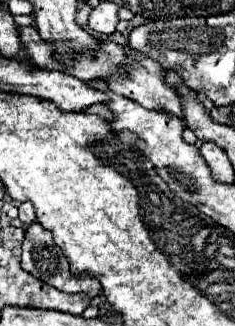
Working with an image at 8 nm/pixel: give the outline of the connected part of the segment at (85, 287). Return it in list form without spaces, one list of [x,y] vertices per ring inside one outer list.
[[[34,222],[32,226],[26,228],[26,238],[24,238],[24,242],[22,242],[22,268],[24,268],[26,272],[30,272],[32,276],[36,276],[38,280],[42,280],[42,282],[46,282],[46,284],[50,284],[50,286],[54,286],[54,288],[58,288],[58,290],[62,290],[62,292],[70,292],[70,294],[84,292],[84,294],[88,294],[90,298],[94,298],[94,296],[100,294],[100,282],[98,282],[96,278],[92,278],[92,280],[86,278],[86,282],[84,282],[84,280],[76,278],[76,276],[70,272],[66,256],[64,256],[62,250],[56,248],[54,242],[52,242],[52,234],[50,234],[48,230],[44,230],[38,222]]]

